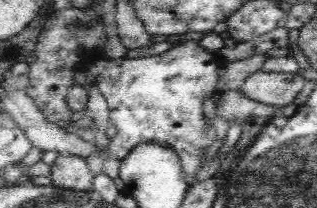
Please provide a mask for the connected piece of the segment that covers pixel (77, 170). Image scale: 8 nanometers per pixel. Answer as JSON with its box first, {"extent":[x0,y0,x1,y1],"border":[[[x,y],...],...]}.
{"extent":[51,154,94,190],"border":[[[60,154],[52,164],[51,180],[54,185],[75,190],[93,188],[94,175],[89,171],[85,158]]]}

